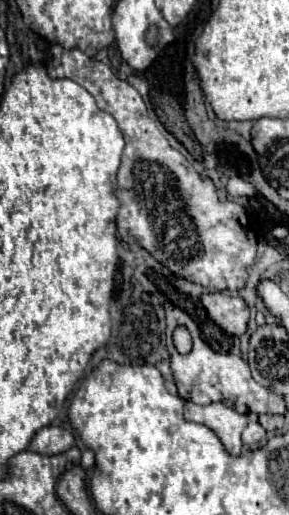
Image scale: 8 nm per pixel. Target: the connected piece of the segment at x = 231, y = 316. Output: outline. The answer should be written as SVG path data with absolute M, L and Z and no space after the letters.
M205 293L201 295L201 305L205 307L209 319L213 319L225 333L241 337L247 331L249 309L241 297L231 297L225 293Z

